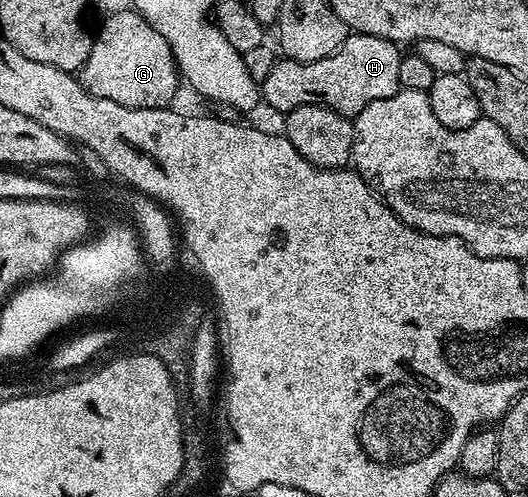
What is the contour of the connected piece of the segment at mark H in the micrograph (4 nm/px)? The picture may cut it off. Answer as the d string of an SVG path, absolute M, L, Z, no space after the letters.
M350 34L346 40L328 58L320 58L320 62L296 62L295 60L279 59L268 73L268 78L260 84L261 99L267 104L270 103L279 114L291 112L296 106L305 104L323 104L336 114L358 116L368 102L388 98L392 94L399 92L400 82L400 62L403 53L399 45L392 40L376 38L372 34Z

